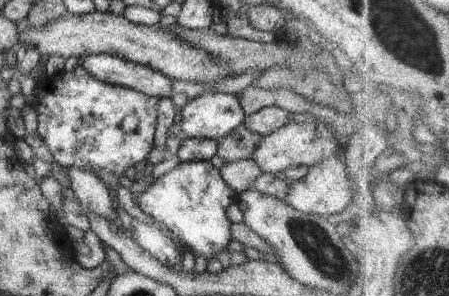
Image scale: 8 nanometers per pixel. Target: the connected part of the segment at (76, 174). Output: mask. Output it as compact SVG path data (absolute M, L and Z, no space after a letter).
M68 166L67 169L72 184L71 189L76 194L78 202L88 212L113 222L115 215L110 188L92 172L74 166Z

